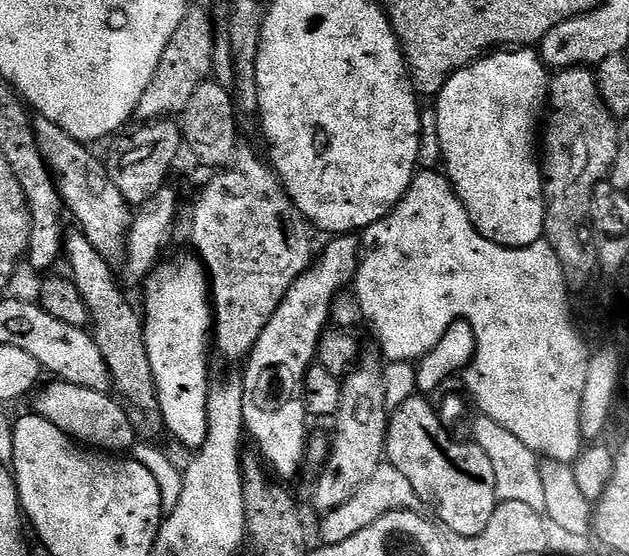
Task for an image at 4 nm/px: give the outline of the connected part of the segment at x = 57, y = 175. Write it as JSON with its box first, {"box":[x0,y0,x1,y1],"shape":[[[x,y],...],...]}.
{"box":[32,116,133,260],"shape":[[[36,116],[32,119],[32,127],[38,140],[38,148],[42,152],[44,162],[56,181],[58,192],[62,196],[67,213],[76,217],[75,225],[84,231],[90,244],[98,248],[98,252],[109,260],[123,255],[126,250],[128,229],[132,227],[133,207],[118,192],[118,184],[108,175],[108,166],[100,163],[91,154],[85,143],[74,140],[62,128],[58,128],[55,120],[48,116]]]}

